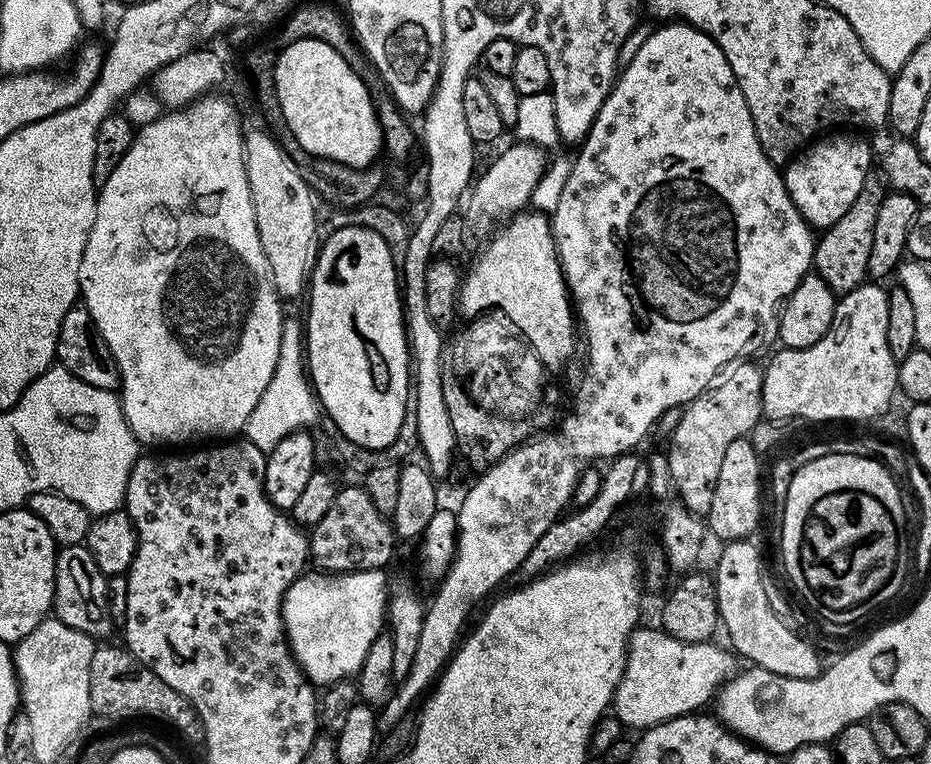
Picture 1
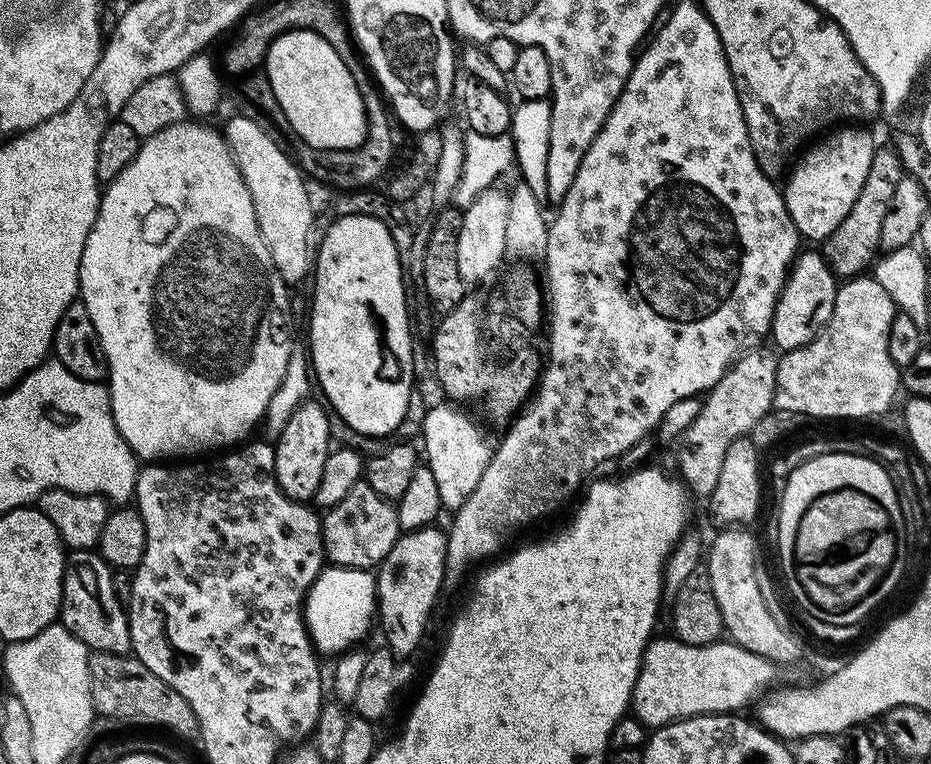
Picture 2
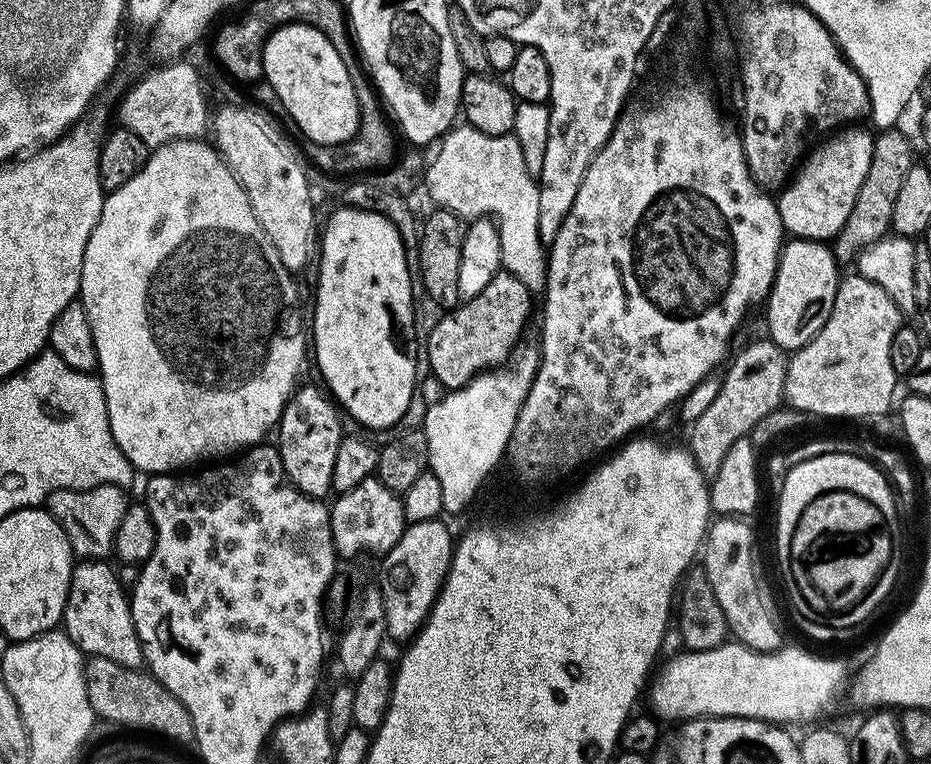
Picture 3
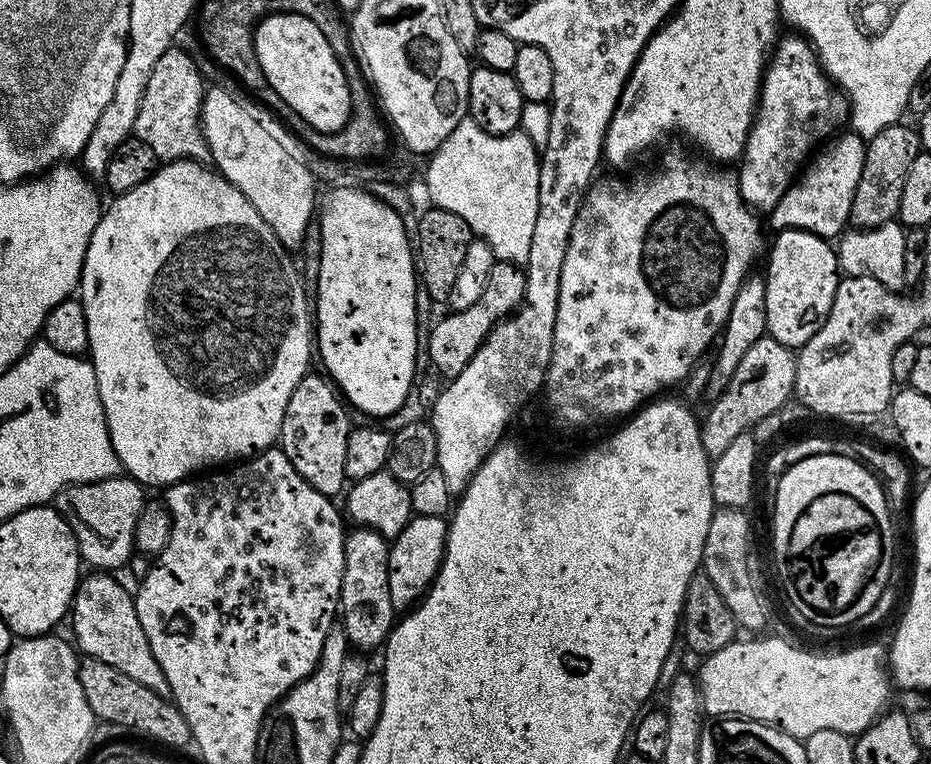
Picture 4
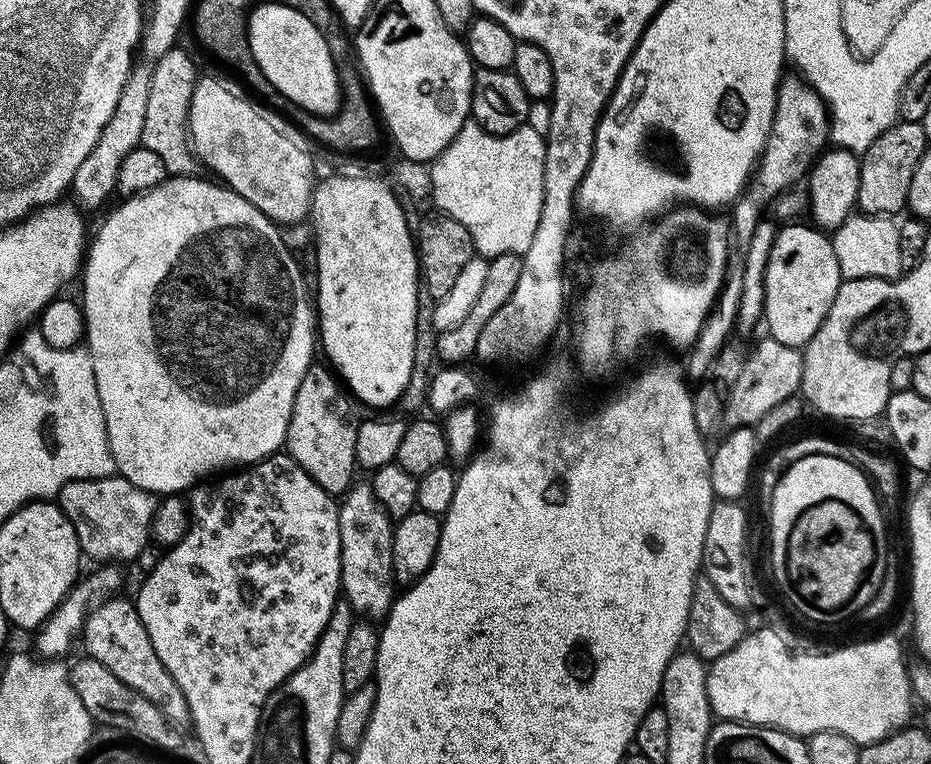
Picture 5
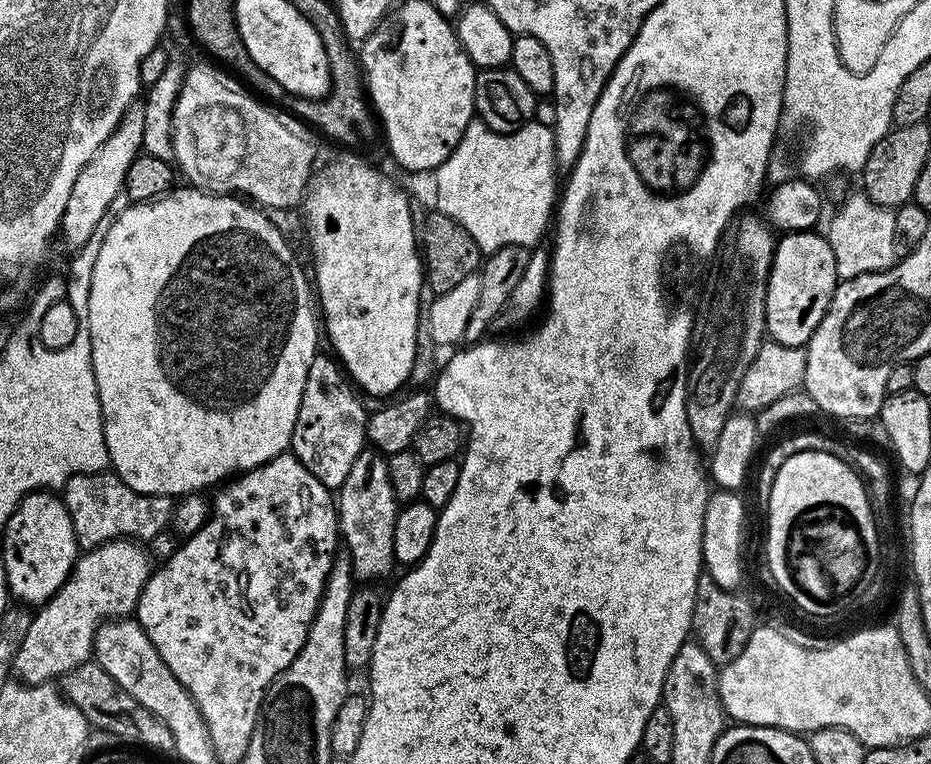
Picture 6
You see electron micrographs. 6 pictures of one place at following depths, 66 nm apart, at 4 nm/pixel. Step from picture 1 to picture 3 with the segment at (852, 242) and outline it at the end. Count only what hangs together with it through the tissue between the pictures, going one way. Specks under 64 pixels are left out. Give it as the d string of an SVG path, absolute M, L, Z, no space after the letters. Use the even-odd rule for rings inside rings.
M880 130L875 133L870 170L862 181L861 189L854 201L854 208L850 211L846 224L830 244L832 253L841 265L851 265L863 248L889 235L894 214L894 201L898 199L898 189L906 179L906 170L910 170L910 166L914 163L911 142L902 133L896 131L900 130Z

